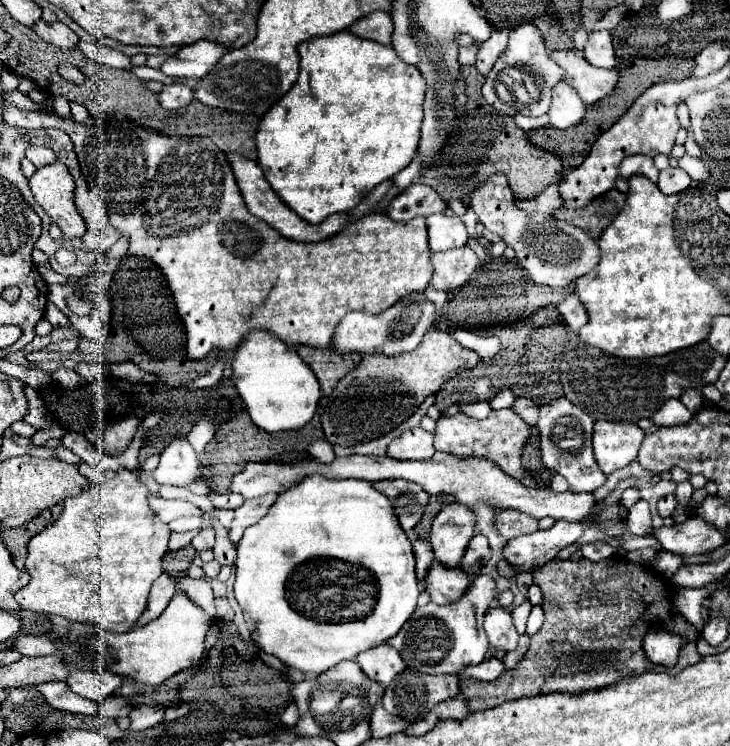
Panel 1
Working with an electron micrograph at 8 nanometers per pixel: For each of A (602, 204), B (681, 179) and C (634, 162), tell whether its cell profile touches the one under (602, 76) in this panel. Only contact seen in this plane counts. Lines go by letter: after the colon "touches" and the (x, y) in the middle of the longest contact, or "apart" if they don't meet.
A: apart
B: apart
C: apart

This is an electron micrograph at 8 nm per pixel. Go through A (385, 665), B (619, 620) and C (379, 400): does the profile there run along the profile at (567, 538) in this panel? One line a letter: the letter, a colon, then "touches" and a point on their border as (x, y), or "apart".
A: apart
B: touches (544, 564)
C: apart

